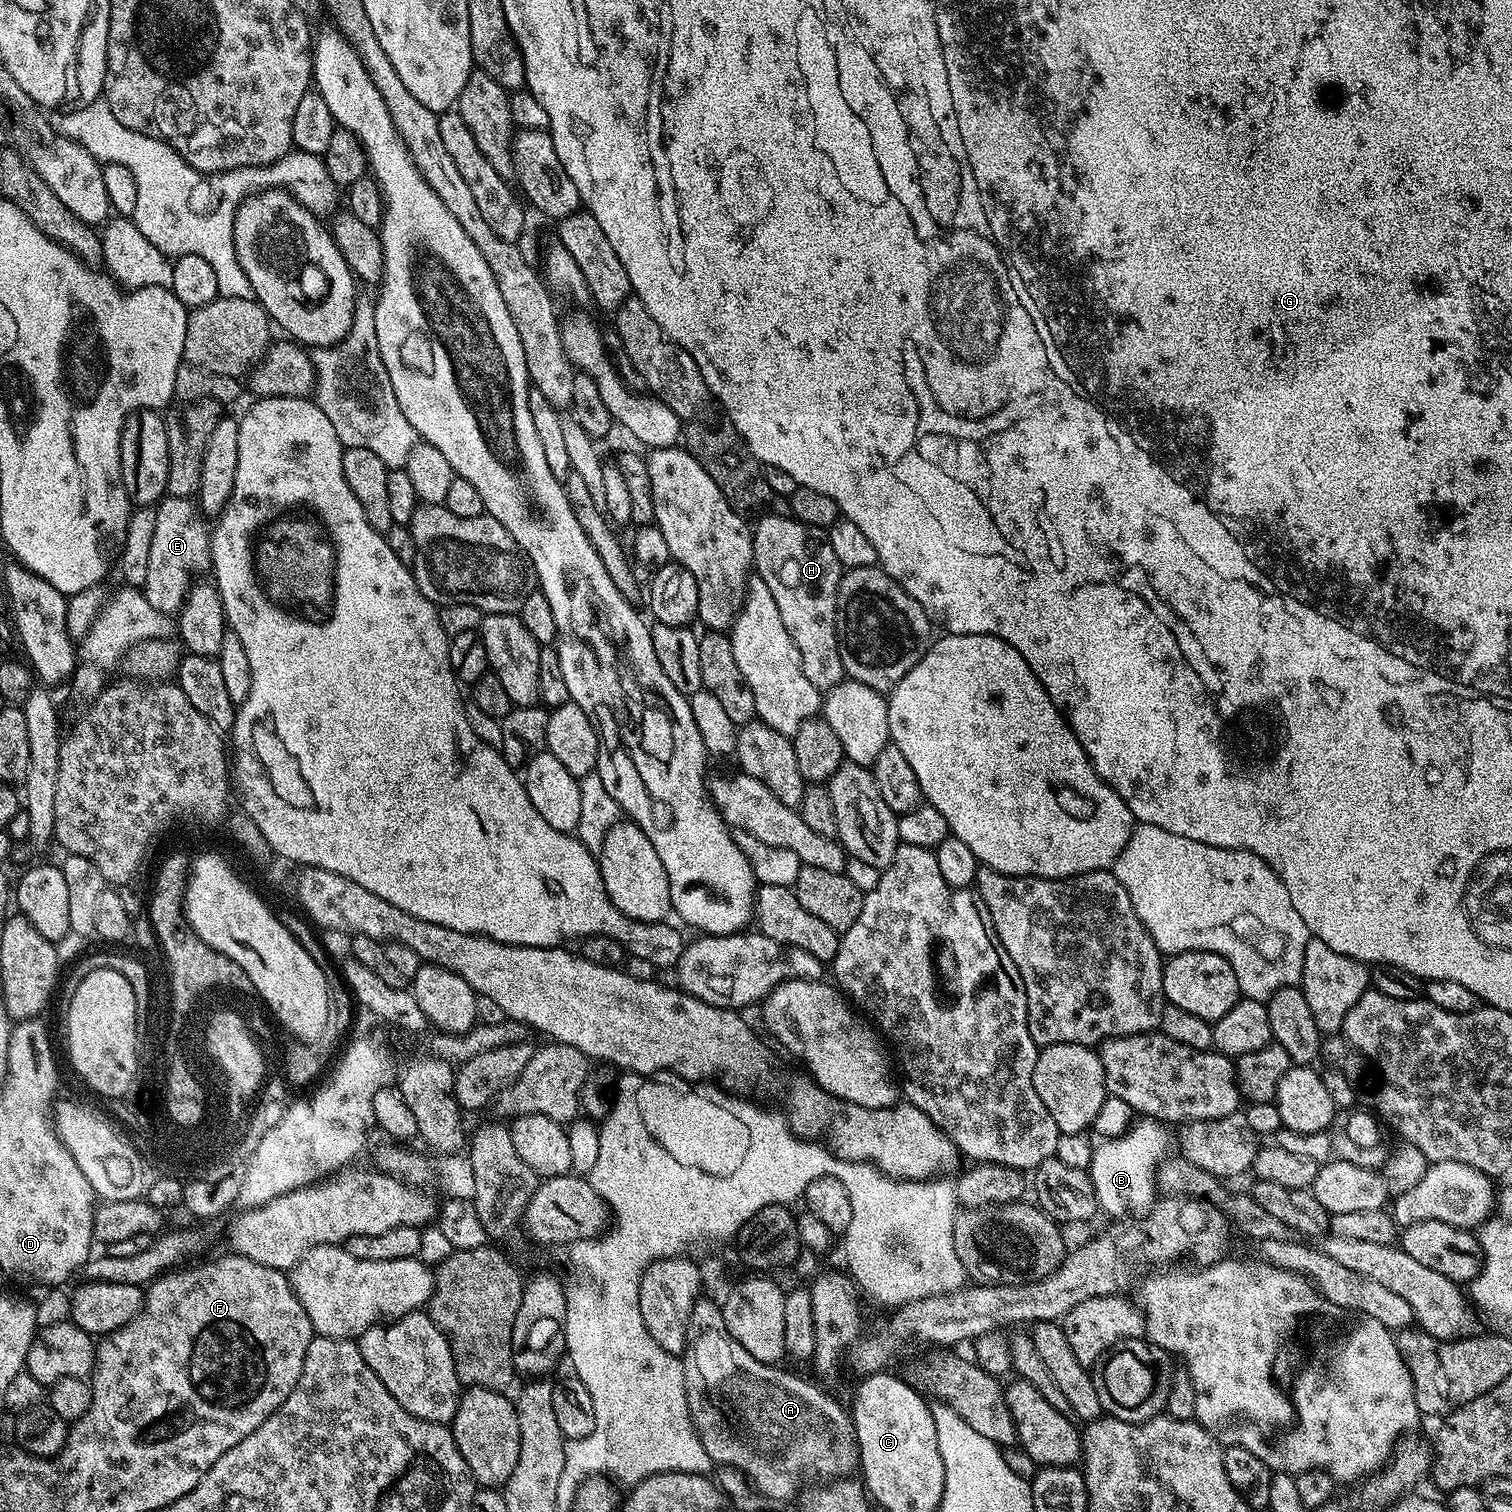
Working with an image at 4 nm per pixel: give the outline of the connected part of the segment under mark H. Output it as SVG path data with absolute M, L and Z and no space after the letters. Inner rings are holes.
M765 514L754 524L752 563L755 575L762 582L766 582L775 604L778 605L778 614L782 614L782 626L786 626L790 638L794 638L794 646L798 646L806 678L810 678L810 682L814 682L814 686L821 690L841 684L846 678L846 673L836 637L836 599L842 569L838 562L838 554L834 554L821 529L812 528L788 514Z

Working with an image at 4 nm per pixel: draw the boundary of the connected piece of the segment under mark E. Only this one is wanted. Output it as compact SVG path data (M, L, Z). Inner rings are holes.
M165 495L156 508L154 546L150 546L150 562L142 589L146 599L158 611L179 613L199 572L207 573L212 566L210 528L199 507L191 499Z

